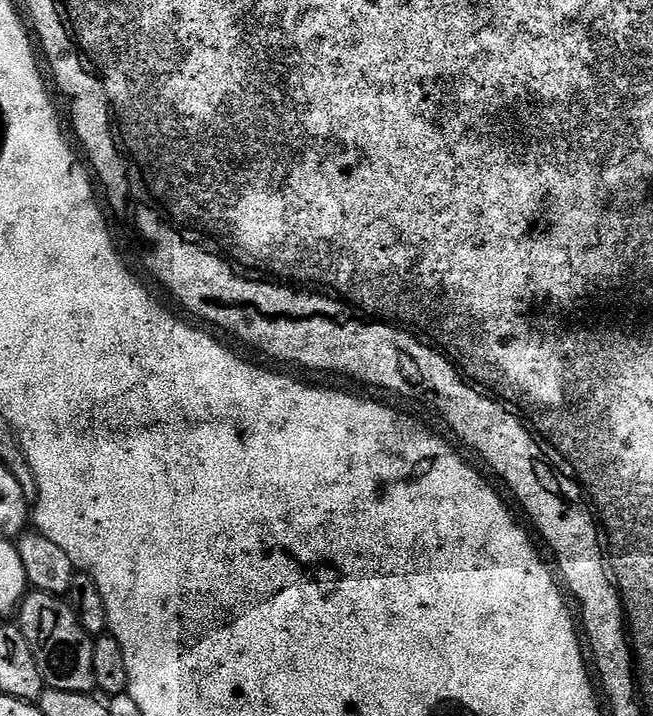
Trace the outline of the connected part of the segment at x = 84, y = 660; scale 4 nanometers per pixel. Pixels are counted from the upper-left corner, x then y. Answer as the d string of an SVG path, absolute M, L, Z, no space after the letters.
M29 591L20 602L18 626L38 662L45 688L66 690L66 694L89 694L96 688L94 678L94 640L78 622L71 603L59 596L40 591Z

